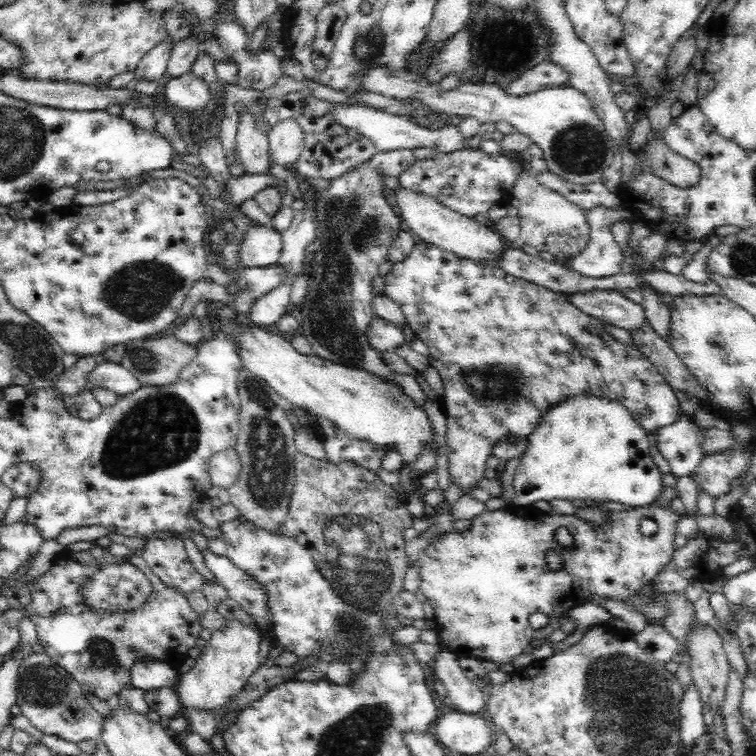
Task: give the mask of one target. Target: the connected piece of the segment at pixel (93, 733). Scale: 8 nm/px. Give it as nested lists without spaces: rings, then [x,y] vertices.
[[[30,652],[21,660],[18,666],[17,704],[21,714],[46,734],[74,744],[82,740],[102,740],[104,717],[92,707],[81,684],[49,654]]]

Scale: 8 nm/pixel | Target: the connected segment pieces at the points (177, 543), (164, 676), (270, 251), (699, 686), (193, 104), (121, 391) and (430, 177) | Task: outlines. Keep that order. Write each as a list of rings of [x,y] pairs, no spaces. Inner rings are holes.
[[[172,535],[148,540],[140,555],[166,584],[186,593],[200,589],[202,575],[194,569],[186,555],[184,537]]]
[[[144,661],[135,666],[131,679],[133,687],[144,692],[161,688],[176,690],[181,674],[166,663]]]
[[[258,224],[248,229],[244,242],[237,252],[238,262],[244,267],[276,265],[282,250],[281,233]]]
[[[704,627],[687,636],[687,647],[691,656],[690,670],[693,678],[694,691],[698,693],[700,705],[704,710],[712,710],[714,716],[720,716],[720,706],[726,698],[730,665],[722,648],[720,635],[712,627]]]
[[[192,72],[184,73],[178,78],[169,77],[162,84],[162,98],[167,104],[200,110],[210,100],[209,86]]]
[[[98,361],[97,368],[90,374],[90,389],[95,388],[96,384],[105,386],[106,389],[112,390],[116,395],[123,396],[134,393],[143,386],[134,373],[121,366],[109,361]]]
[[[482,149],[463,150],[450,154],[437,154],[434,158],[418,159],[408,170],[405,170],[400,176],[399,181],[404,190],[420,193],[434,199],[434,201],[448,207],[455,213],[460,213],[467,217],[474,217],[476,214],[486,215],[486,212],[492,206],[510,204],[514,185],[524,174],[524,166],[520,162],[512,161],[502,154],[488,154]],[[444,186],[453,188],[453,195],[442,195],[440,189]]]

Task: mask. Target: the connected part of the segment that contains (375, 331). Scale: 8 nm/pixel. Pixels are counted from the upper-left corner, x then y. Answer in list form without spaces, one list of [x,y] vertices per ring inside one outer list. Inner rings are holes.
[[[374,316],[368,329],[364,331],[366,343],[378,354],[396,351],[404,344],[404,334],[400,328],[386,323],[380,317]]]

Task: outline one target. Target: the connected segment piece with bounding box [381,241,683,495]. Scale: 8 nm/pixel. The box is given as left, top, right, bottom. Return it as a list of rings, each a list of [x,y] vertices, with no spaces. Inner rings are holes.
[[[421,241],[415,243],[409,257],[401,263],[395,264],[391,271],[385,276],[385,288],[381,293],[386,298],[392,299],[404,313],[406,322],[410,330],[414,332],[416,338],[428,345],[430,349],[429,360],[432,367],[440,374],[444,385],[444,400],[442,402],[443,412],[447,417],[447,438],[446,444],[449,448],[449,468],[450,482],[456,486],[463,495],[470,494],[472,488],[476,488],[485,479],[487,458],[490,454],[490,444],[498,438],[516,436],[516,438],[527,438],[534,432],[540,418],[558,402],[568,399],[572,395],[598,395],[610,400],[618,401],[632,415],[638,424],[642,425],[646,432],[656,432],[661,426],[668,426],[681,418],[683,411],[680,402],[676,398],[676,391],[664,379],[658,370],[642,355],[633,345],[621,344],[604,330],[601,320],[582,312],[567,294],[557,293],[548,290],[543,286],[528,282],[523,278],[516,278],[508,274],[500,267],[488,267],[480,263],[460,258],[455,254],[442,250],[437,246]]]

